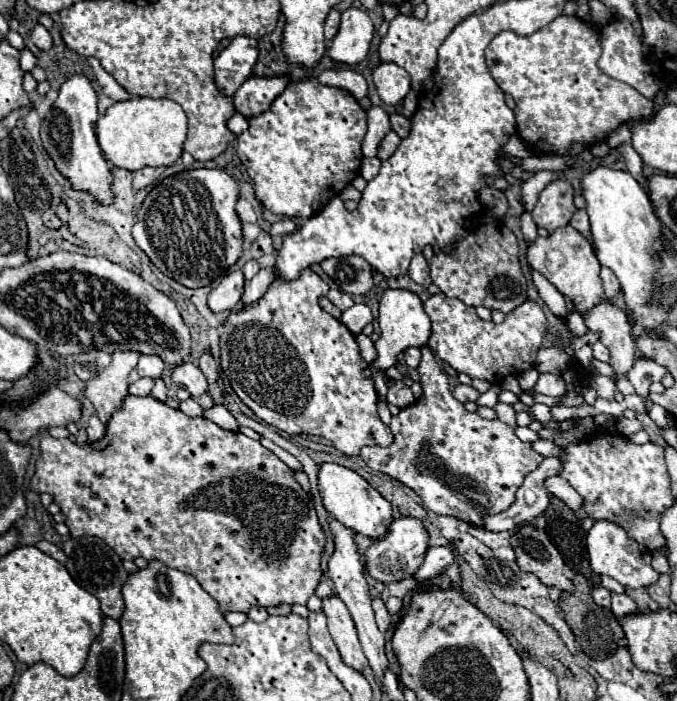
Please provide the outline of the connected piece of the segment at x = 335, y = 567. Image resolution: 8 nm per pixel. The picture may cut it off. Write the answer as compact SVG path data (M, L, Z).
M329 518L329 526L331 526L333 542L335 542L335 550L333 550L333 554L331 554L329 562L327 562L329 576L335 582L337 596L345 602L347 610L351 612L351 616L355 620L355 626L357 626L357 632L359 632L359 642L363 646L363 652L365 652L365 656L369 660L369 666L375 672L377 682L381 684L383 672L385 672L385 668L389 664L387 662L387 656L383 652L383 648L385 648L385 636L383 636L383 632L379 632L379 628L375 624L375 618L373 618L371 594L369 594L369 586L367 586L367 580L365 580L365 568L363 568L363 562L361 562L361 556L359 556L359 548L355 544L355 532L349 530L347 526L343 526L341 522L337 522L335 518Z

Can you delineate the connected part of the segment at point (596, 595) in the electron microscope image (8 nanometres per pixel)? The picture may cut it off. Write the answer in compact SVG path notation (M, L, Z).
M603 586L595 588L595 590L591 592L591 596L593 596L593 602L595 602L597 606L605 606L605 608L611 606L611 594L609 594L609 590L605 590Z

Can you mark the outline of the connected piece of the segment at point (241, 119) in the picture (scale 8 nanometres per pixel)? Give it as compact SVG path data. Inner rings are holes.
M235 112L235 114L227 120L227 128L229 128L235 136L239 136L241 132L247 130L247 120L245 120L245 116L239 114L239 112Z

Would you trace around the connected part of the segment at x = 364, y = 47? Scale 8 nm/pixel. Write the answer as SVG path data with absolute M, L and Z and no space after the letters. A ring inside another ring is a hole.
M347 8L341 14L341 26L329 46L329 56L341 64L359 64L369 52L373 32L373 22L365 10Z

